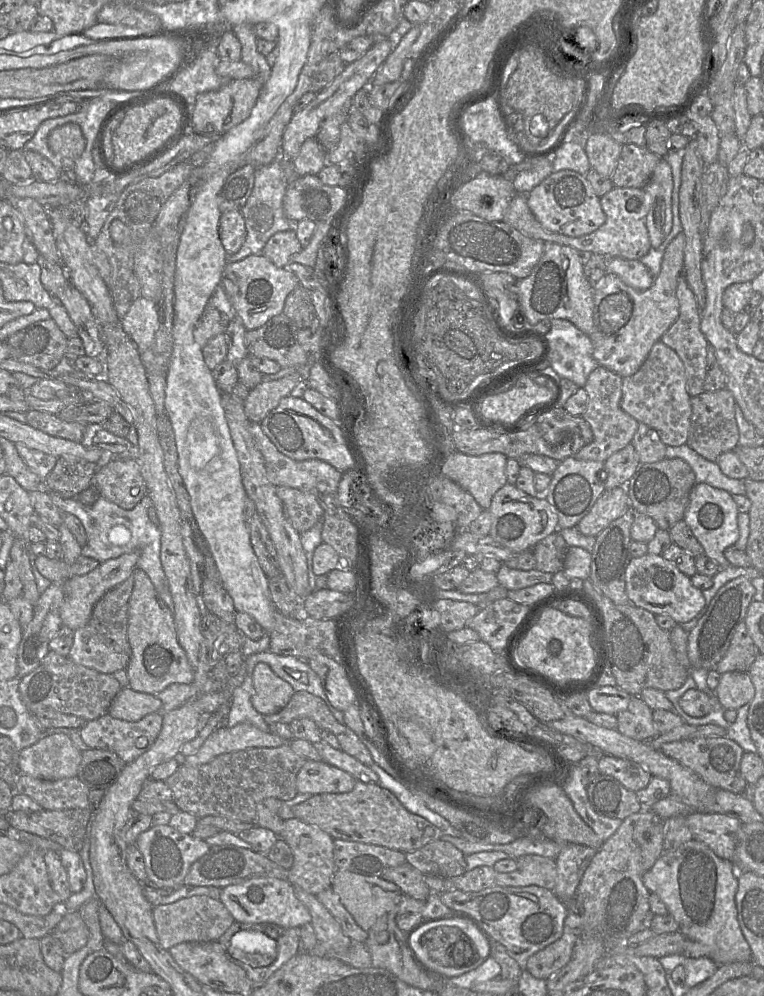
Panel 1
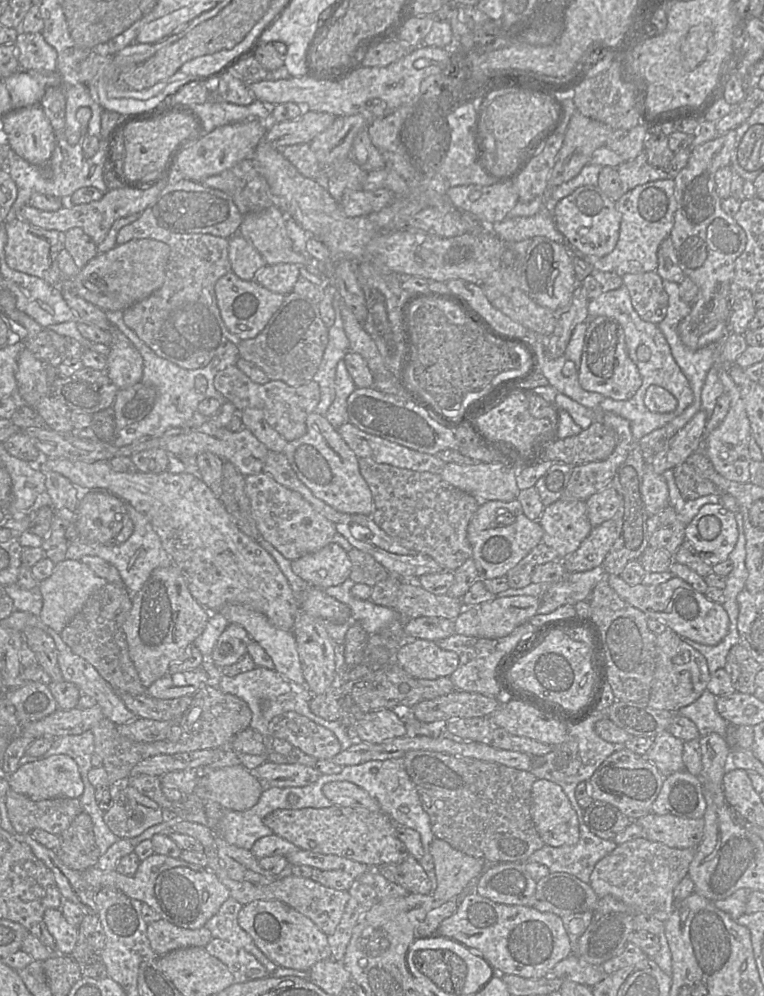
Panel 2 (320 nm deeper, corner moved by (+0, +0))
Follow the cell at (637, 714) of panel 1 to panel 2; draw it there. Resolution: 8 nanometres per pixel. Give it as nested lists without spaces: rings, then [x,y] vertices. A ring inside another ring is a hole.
[[[662,731],[653,738],[653,745],[645,757],[666,778],[684,769],[683,744],[670,732]]]

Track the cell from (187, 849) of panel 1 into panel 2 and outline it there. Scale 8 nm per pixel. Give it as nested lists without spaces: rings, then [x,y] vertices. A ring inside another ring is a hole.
[[[156,853],[142,860],[132,877],[119,874],[115,870],[103,871],[96,866],[82,871],[81,875],[94,890],[105,886],[114,887],[128,897],[146,903],[159,913],[161,918],[191,930],[204,927],[231,896],[228,888],[209,869]]]

